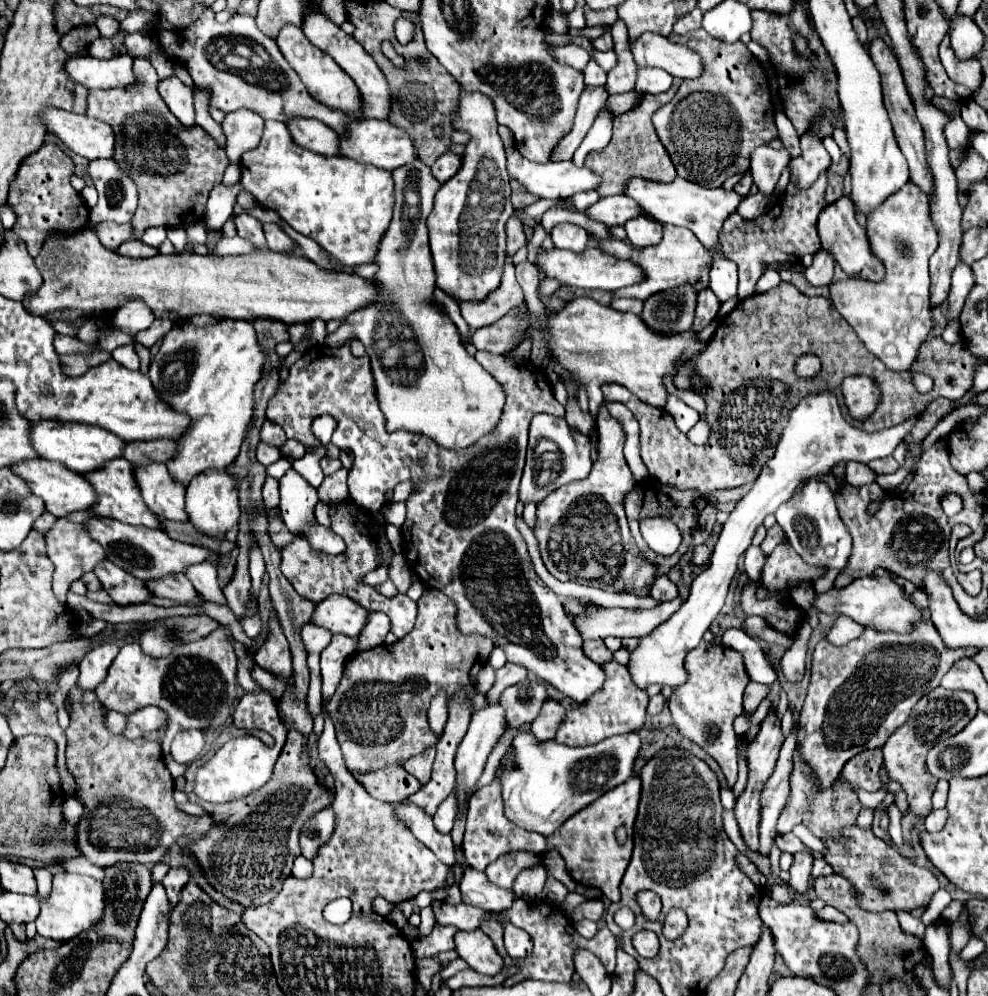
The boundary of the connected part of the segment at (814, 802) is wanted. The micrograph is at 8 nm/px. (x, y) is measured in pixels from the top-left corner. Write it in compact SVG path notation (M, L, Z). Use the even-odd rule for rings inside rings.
M799 750L793 752L793 772L789 776L789 782L791 782L791 796L789 796L789 802L783 814L779 816L777 832L787 834L791 832L793 826L805 824L813 836L821 838L825 842L825 850L823 850L825 862L829 862L835 874L851 882L851 886L857 892L859 906L863 910L867 912L883 912L883 910L911 912L915 908L929 904L931 896L939 890L939 882L935 874L929 872L927 868L913 864L909 858L901 856L897 848L889 846L885 840L877 838L873 832L861 830L855 824L857 814L861 810L861 802L849 784L843 784L843 780L837 778L831 784L831 788L819 788L815 784L815 776L811 768L807 768ZM831 846L833 846L833 852L831 852ZM835 846L839 846L841 852L835 852ZM869 874L877 874L877 878L883 884L887 884L891 892L881 894L879 890L875 890L869 882Z

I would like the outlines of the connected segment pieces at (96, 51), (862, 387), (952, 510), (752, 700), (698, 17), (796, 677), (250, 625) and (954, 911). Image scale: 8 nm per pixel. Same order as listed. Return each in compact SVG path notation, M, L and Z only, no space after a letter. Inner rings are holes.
M115 36L115 38L97 38L97 40L89 46L89 52L91 52L93 56L97 56L97 58L109 58L109 56L115 56L115 52L111 52L113 42L123 44L123 38L121 38L121 36Z
M851 376L843 380L843 400L855 420L865 420L881 402L881 390L867 376Z
M947 494L941 500L941 506L943 506L943 510L945 510L947 516L955 516L963 508L963 498L959 494Z
M751 682L747 686L747 718L751 718L751 714L757 710L759 702L769 694L769 686L763 686L763 684L757 684L757 682Z
M695 8L693 12L689 12L689 14L683 16L681 20L677 20L673 32L675 32L675 34L685 34L685 32L689 32L689 30L697 30L697 28L701 28L701 20L703 20L703 12L701 12L699 8Z
M803 622L803 628L799 628L797 636L795 636L795 644L793 648L789 648L785 652L785 656L781 658L781 670L787 678L787 682L795 684L803 678L805 672L805 652L807 652L807 644L809 644L809 636L811 636L811 624Z
M253 614L253 616L245 616L243 620L239 620L241 624L245 624L245 632L249 638L257 638L257 636L263 636L263 628L261 628L261 620L259 620L259 614Z
M953 900L953 902L951 902L951 904L941 912L941 918L947 920L947 922L955 922L957 916L961 914L961 906L963 906L963 904L961 904L959 900Z

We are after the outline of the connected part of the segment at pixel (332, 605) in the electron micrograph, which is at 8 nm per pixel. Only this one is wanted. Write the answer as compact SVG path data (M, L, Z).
M333 594L315 606L311 624L331 630L333 634L359 636L367 622L367 610L347 596Z

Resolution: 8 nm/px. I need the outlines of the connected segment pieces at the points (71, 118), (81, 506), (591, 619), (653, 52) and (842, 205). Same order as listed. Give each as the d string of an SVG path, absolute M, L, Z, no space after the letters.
M47 108L41 116L47 124L47 130L75 154L89 160L113 158L115 134L107 122L57 108Z
M39 458L39 460L27 460L27 462L21 462L21 464L15 464L15 466L11 466L11 470L15 470L15 474L19 474L29 484L29 488L39 498L43 498L47 512L51 512L57 518L67 516L67 514L77 512L77 510L89 510L97 502L97 494L91 488L89 480L83 474L71 472L65 464Z
M677 596L671 602L663 602L651 610L641 610L641 608L603 608L597 604L591 604L591 600L585 598L565 598L563 608L567 614L573 616L573 624L579 630L583 640L597 640L597 638L607 638L607 636L617 636L617 638L643 638L647 636L653 628L663 624L663 620L671 618L675 610L679 610L683 604L683 598Z
M643 34L639 40L631 42L631 52L637 66L663 68L681 80L693 80L703 74L703 62L699 60L697 52L659 34Z
M841 198L835 204L829 204L821 216L819 216L819 236L821 236L821 244L825 250L829 250L837 264L843 268L843 272L851 278L859 278L859 280L871 280L871 282L879 282L885 276L885 266L871 254L869 242L867 242L867 234L865 228L861 228L855 220L855 208L851 204L851 200Z

